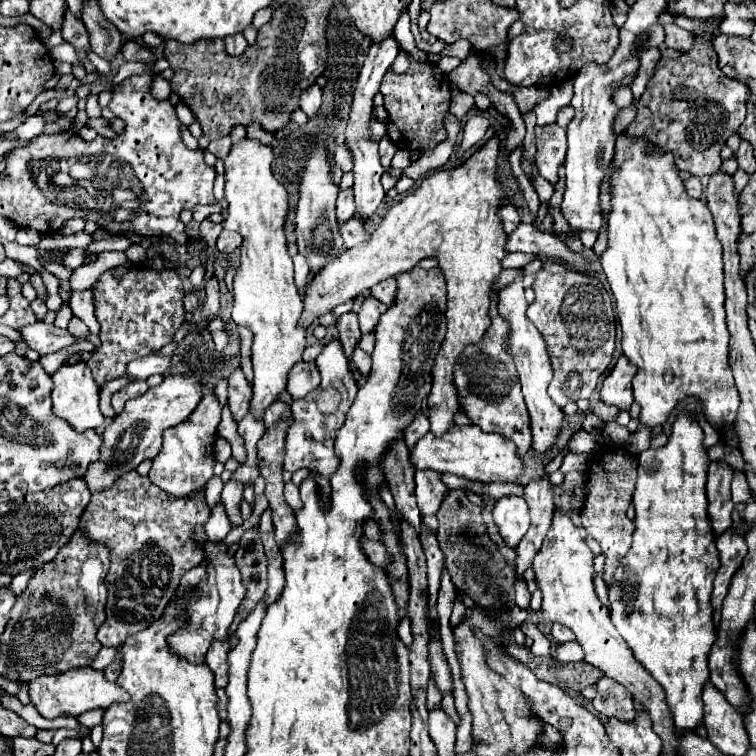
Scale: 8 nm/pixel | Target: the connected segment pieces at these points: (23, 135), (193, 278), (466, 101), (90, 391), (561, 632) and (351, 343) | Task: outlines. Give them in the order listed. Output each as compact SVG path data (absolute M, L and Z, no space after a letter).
M30 116L30 118L26 118L26 122L24 122L16 132L18 132L20 140L30 140L30 138L34 138L34 136L40 136L46 124L48 124L48 122L46 122L44 118L32 118L32 116Z
M202 263L192 271L189 277L194 290L200 290L204 287L205 278L206 278L206 270L205 265Z
M460 92L452 100L452 104L450 104L450 114L454 114L456 118L464 118L472 108L474 108L474 98L468 96L468 94L464 94L464 92Z
M84 362L76 366L60 366L60 370L52 376L54 388L52 388L52 412L68 422L76 432L86 432L86 430L96 430L102 428L106 418L102 416L98 408L98 388L96 382L92 380L92 374L88 372L88 366Z
M552 624L552 636L556 638L556 642L568 642L568 640L574 640L572 630L570 630L570 628L564 628L562 624Z
M354 312L342 314L342 316L338 318L338 324L336 324L336 326L338 326L338 332L340 332L340 342L342 342L344 354L346 354L346 358L348 358L350 370L352 370L352 374L354 374L354 380L360 382L360 372L358 372L358 368L356 368L354 362L352 362L352 354L354 354L360 338L362 338L362 332L360 332L360 328L358 328L358 316L356 316Z

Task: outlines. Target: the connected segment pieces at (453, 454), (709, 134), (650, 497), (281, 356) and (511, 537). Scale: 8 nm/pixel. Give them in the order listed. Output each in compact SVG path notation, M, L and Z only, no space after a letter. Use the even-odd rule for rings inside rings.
M474 424L462 428L454 426L442 436L434 436L432 432L428 432L410 450L410 464L418 470L430 468L438 474L450 472L480 482L516 482L524 468L524 462L516 456L516 448L514 444L510 444L510 440L504 440L504 436L486 434Z
M672 14L674 22L694 36L694 46L684 58L662 58L654 68L654 76L638 102L638 114L632 124L624 128L628 138L646 138L656 144L662 152L674 154L674 164L678 170L686 170L692 176L710 176L718 172L722 158L720 150L726 140L738 132L746 116L748 86L724 76L716 64L716 52L710 42L706 42L704 20L692 20L682 14ZM680 94L694 94L696 100L690 102Z
M680 416L672 426L672 436L664 448L644 450L638 456L638 482L634 490L636 530L628 556L622 558L620 570L610 578L608 602L610 620L620 636L630 646L634 658L650 672L650 676L664 688L666 704L672 712L676 732L696 730L702 724L702 690L710 678L708 652L716 640L712 620L712 582L716 576L718 552L716 538L708 520L706 500L706 472L708 454L702 446L702 428L692 420Z
M244 138L234 144L226 166L226 202L228 216L222 226L236 230L242 236L240 246L240 268L234 276L234 308L232 322L238 326L248 326L254 334L252 344L252 364L254 364L254 396L250 404L250 414L238 424L238 434L244 438L248 458L234 478L242 484L254 482L260 474L256 462L256 442L262 438L266 426L262 422L264 410L272 404L282 390L286 390L286 376L290 368L302 360L302 350L306 346L306 330L298 326L302 314L302 298L294 284L294 266L286 250L284 224L288 214L288 192L272 176L270 162L274 160L272 148L256 140Z
M504 496L496 502L494 522L500 530L500 536L506 546L516 548L530 526L528 504L522 496Z

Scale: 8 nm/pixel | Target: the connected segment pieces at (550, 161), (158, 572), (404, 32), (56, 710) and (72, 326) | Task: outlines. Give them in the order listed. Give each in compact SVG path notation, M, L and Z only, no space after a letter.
M558 124L536 126L536 166L540 174L550 182L556 184L558 168L564 162L566 152L566 128Z
M130 470L116 480L114 486L92 494L86 506L80 528L96 542L110 548L112 564L104 580L108 588L106 622L98 628L98 642L102 646L118 648L124 640L162 616L168 600L174 596L180 578L204 558L200 548L192 544L192 530L206 524L210 508L202 496L196 498L168 498L146 476Z
M406 9L400 15L398 22L395 25L393 35L396 38L401 49L410 53L415 60L425 62L427 60L427 53L419 50L416 47L410 26L411 20L409 11L408 9Z
M84 666L84 668L68 670L60 676L40 676L36 680L32 680L30 700L44 718L56 718L56 716L74 716L76 718L88 710L96 710L96 708L108 710L114 702L128 702L130 696L116 682L108 682L102 670Z
M72 318L70 320L70 324L68 324L68 332L74 336L74 338L78 338L78 340L88 340L88 342L92 342L92 344L100 344L100 340L98 340L98 336L96 334L92 334L88 328L86 328L86 324L80 320L80 318Z

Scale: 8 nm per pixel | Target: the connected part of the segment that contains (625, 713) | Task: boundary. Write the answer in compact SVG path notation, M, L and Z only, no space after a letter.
M602 678L596 688L598 692L592 700L592 706L598 714L616 718L620 722L632 722L636 718L634 700L628 696L628 690L622 684L616 684L616 680L612 678Z

